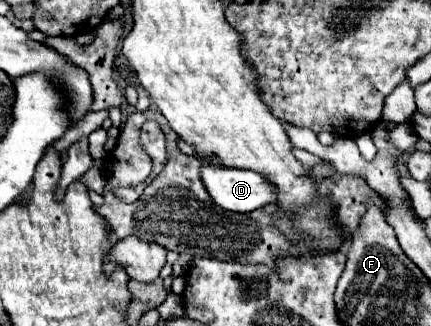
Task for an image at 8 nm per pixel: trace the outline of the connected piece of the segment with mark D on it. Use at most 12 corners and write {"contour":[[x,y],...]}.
{"contour":[[201,168],[213,202],[253,212],[277,200],[253,170]]}

